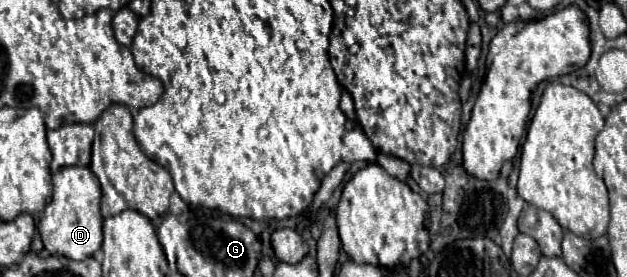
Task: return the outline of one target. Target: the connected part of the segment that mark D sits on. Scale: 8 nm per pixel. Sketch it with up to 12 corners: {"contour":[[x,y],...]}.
{"contour":[[87,166],[53,174],[37,224],[43,246],[71,260],[103,242],[101,186]]}

